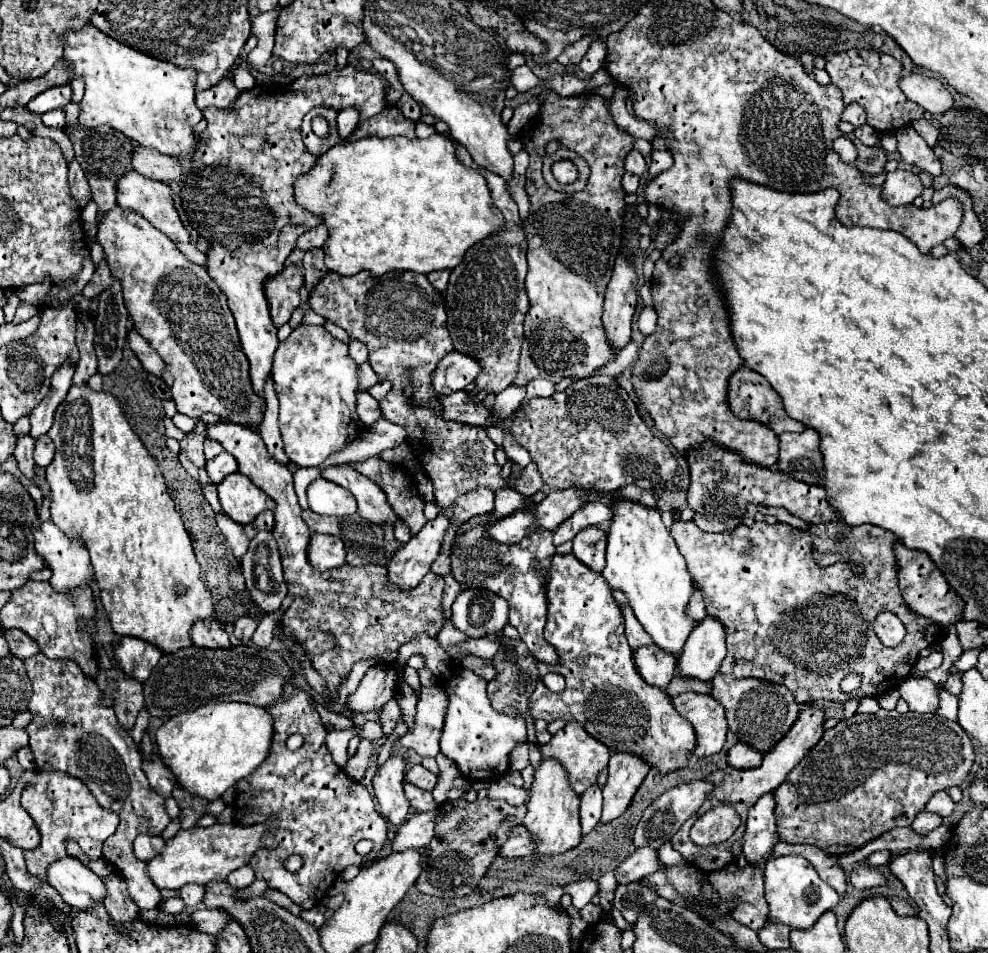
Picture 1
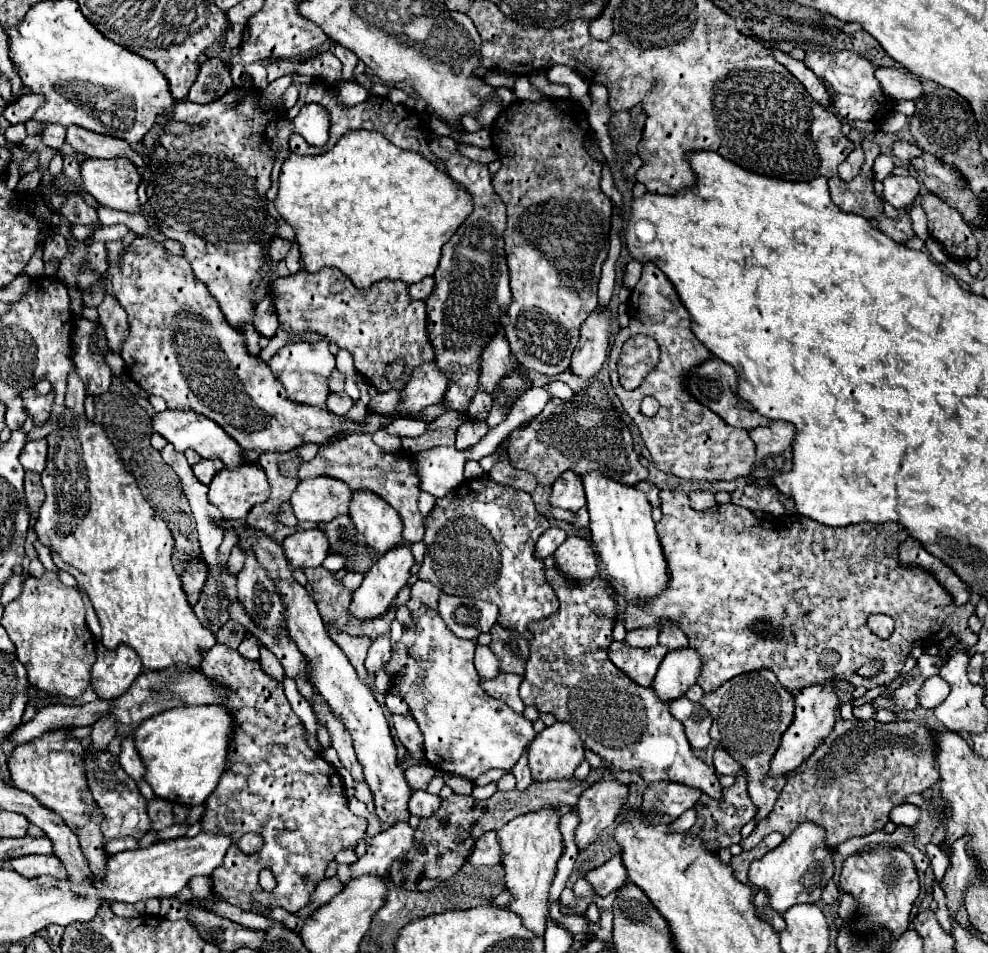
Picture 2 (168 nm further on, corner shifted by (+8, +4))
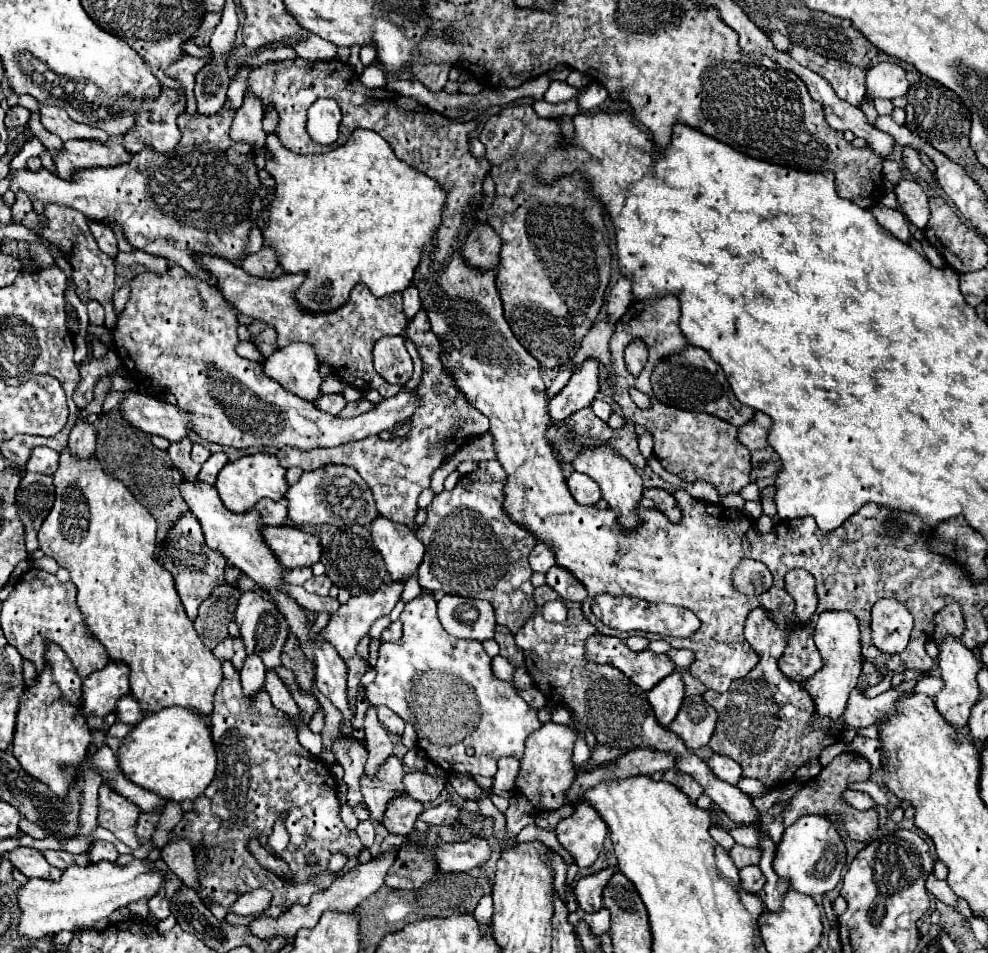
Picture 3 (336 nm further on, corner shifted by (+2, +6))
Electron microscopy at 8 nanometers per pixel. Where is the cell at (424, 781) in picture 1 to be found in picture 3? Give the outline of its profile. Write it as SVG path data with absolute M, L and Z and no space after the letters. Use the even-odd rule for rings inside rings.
M420 771L408 773L408 775L404 777L404 787L406 787L404 791L406 791L412 799L416 799L416 801L420 801L420 803L424 803L424 801L434 801L434 799L442 793L444 785L446 785L446 779L444 779L444 777L432 777L432 775L420 773Z

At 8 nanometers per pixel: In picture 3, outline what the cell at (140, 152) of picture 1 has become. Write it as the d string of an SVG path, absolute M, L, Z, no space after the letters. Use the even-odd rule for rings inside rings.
M40 103L40 123L46 131L58 135L62 141L70 139L106 139L106 135L90 125L80 125L68 117L62 107Z

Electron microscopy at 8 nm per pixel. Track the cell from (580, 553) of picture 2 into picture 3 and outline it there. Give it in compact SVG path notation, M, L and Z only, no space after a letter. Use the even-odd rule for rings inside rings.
M554 565L546 573L546 583L566 601L582 603L588 597L582 583L578 583L578 579L574 579L574 575L568 575L568 571L562 571L562 567L558 567L558 565Z

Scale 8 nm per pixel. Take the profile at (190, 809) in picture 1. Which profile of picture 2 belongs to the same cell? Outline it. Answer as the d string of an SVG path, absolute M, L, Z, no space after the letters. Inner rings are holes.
M152 799L148 803L148 815L152 817L152 829L162 831L170 825L174 825L174 813L172 813L172 803L166 799Z

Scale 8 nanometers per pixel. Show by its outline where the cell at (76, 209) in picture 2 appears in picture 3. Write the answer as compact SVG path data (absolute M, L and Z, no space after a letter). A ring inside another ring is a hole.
M90 223L90 231L100 247L102 253L110 255L114 261L116 261L116 255L118 255L118 243L116 243L116 237L114 237L114 231L110 227L102 227L102 223Z

